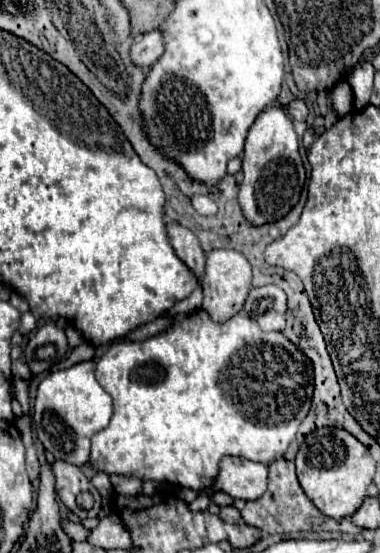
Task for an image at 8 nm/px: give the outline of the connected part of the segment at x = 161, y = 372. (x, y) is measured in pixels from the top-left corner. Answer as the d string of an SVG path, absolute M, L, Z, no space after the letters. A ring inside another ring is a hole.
M198 310L194 314L188 314L180 322L174 322L164 332L150 336L142 342L124 342L124 340L114 342L96 366L96 380L112 396L114 416L112 416L110 424L92 438L90 462L100 472L106 472L106 474L126 474L126 476L136 476L140 480L154 480L154 482L164 480L164 482L178 484L178 486L190 488L190 490L206 490L208 486L212 486L212 482L220 474L220 460L224 456L244 456L246 460L260 462L260 464L270 464L284 456L288 444L292 442L292 438L298 432L298 426L310 412L312 392L314 392L314 366L306 358L306 354L296 344L292 344L282 332L260 332L258 324L252 318L248 318L248 314L236 314L228 322L216 324L208 318L208 314L204 310ZM132 374L144 374L144 378L146 378L146 374L152 374L152 380L150 380L150 384L146 380L144 380L144 384L140 384L140 382L132 380Z

